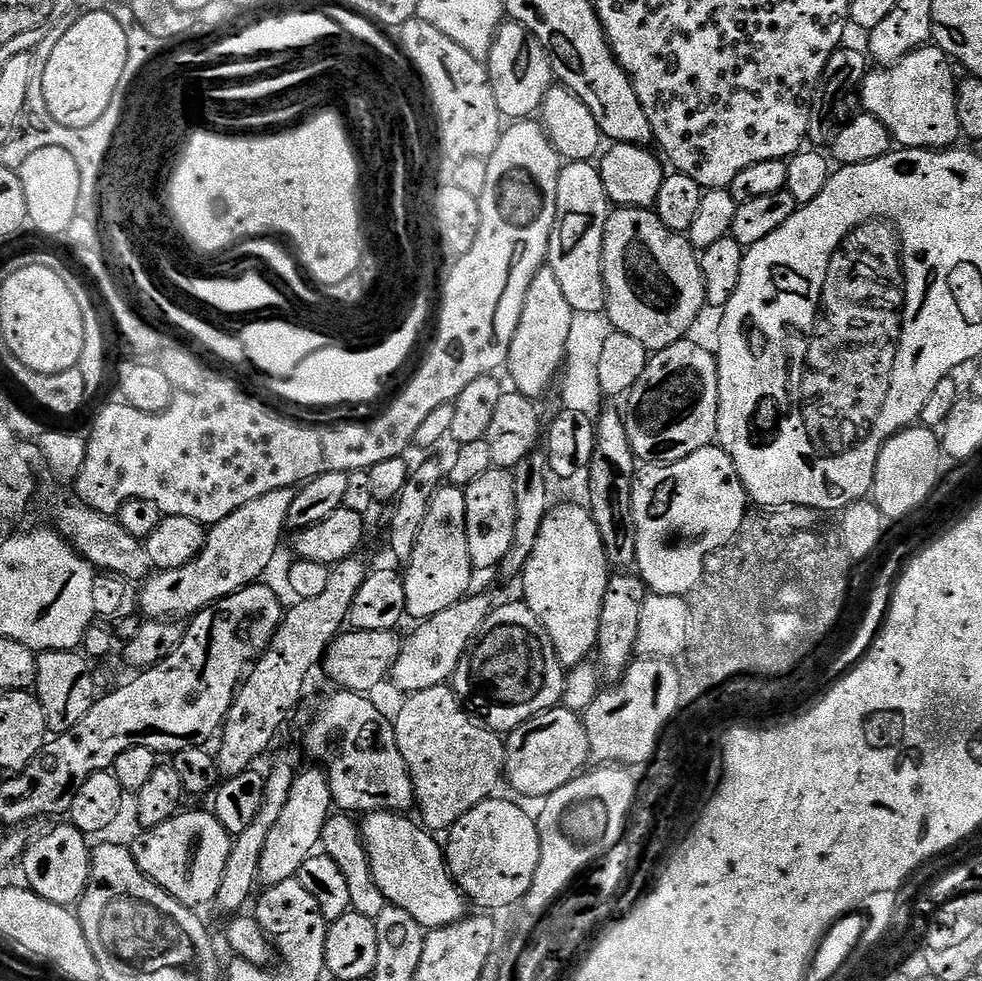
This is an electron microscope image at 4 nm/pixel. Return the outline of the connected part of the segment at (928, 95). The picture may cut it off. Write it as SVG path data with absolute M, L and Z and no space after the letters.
M919 48L897 64L869 71L860 85L859 103L867 115L878 118L878 122L886 126L900 148L943 150L953 147L961 135L956 105L958 76L952 73L952 68L953 61L942 49Z

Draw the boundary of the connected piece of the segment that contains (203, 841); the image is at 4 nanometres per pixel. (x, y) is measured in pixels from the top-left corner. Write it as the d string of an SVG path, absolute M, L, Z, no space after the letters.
M184 810L159 826L143 829L138 834L130 844L132 856L139 869L156 885L178 903L191 908L211 905L215 901L233 839L213 811Z

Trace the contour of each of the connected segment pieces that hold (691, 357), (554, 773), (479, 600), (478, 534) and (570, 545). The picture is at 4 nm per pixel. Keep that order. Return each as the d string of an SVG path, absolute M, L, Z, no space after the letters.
M692 338L674 342L674 346L663 348L662 351L649 355L648 365L638 378L626 397L628 409L622 415L628 441L637 461L644 466L659 466L682 462L682 458L690 458L694 450L709 447L716 440L718 426L718 366L716 357Z
M557 706L530 718L506 736L504 776L520 796L549 796L585 771L589 763L588 739L581 713Z
M469 594L454 606L450 606L450 610L442 610L442 614L434 614L434 618L417 623L412 637L401 643L398 662L394 662L390 680L404 694L430 690L439 684L448 684L455 677L456 667L464 657L464 651L494 607L494 601L490 597L476 595Z
M492 467L482 474L482 478L474 478L464 489L466 494L466 542L470 546L470 558L473 569L499 569L510 550L510 542L514 542L514 478L506 468Z
M583 503L559 504L546 514L546 522L542 522L542 530L538 530L534 554L530 554L530 562L526 562L524 567L522 600L532 611L534 618L538 618L538 622L544 627L544 632L550 638L561 664L565 669L576 670L588 655L591 657L596 651L598 622L602 614L602 598L606 598L610 565L606 558L606 550L602 546L602 534L598 534L598 526L591 511Z

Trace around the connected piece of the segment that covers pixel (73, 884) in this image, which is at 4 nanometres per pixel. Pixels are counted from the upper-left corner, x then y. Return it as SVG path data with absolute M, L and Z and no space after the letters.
M60 823L64 824L56 824L45 837L38 838L25 850L22 857L24 876L28 879L25 880L27 887L42 898L55 904L76 906L84 896L90 878L92 853L89 837L73 828L71 823Z

